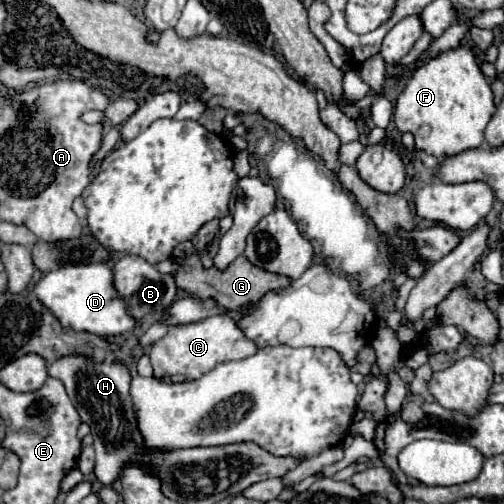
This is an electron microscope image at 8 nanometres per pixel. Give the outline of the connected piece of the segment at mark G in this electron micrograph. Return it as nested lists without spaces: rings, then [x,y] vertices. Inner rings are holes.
[[[196,253],[188,255],[178,269],[176,275],[176,285],[178,289],[186,291],[188,295],[196,295],[202,301],[214,301],[226,309],[244,309],[244,313],[248,313],[250,307],[256,307],[256,303],[268,293],[268,291],[280,291],[284,287],[288,287],[290,279],[284,275],[276,275],[276,273],[268,273],[260,267],[254,267],[252,263],[248,263],[246,257],[238,257],[226,271],[216,271],[212,269],[204,269],[200,263],[200,257]]]

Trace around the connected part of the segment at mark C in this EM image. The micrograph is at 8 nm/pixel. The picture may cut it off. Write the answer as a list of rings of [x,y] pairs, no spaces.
[[[212,315],[196,323],[172,325],[170,331],[150,347],[148,355],[154,367],[154,377],[166,383],[176,383],[176,381],[200,379],[216,365],[226,361],[246,359],[256,351],[258,347],[244,335],[244,331],[240,331],[240,327],[228,315]]]

